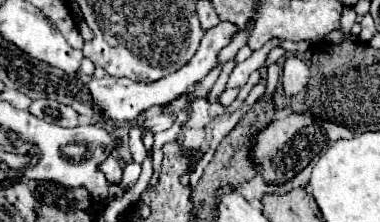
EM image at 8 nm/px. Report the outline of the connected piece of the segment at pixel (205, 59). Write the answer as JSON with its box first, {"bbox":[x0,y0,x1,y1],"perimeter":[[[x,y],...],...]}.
{"bbox":[88,23,236,121],"perimeter":[[[220,23],[218,27],[210,29],[204,33],[204,39],[196,51],[196,55],[190,59],[190,63],[186,63],[182,69],[152,81],[152,83],[138,83],[138,81],[130,81],[130,79],[116,79],[116,77],[104,77],[104,79],[92,79],[88,83],[88,89],[96,101],[96,107],[100,111],[104,111],[108,115],[108,119],[114,121],[134,121],[136,117],[140,117],[144,111],[148,111],[150,107],[158,107],[158,105],[166,105],[172,103],[174,99],[182,97],[188,87],[192,87],[194,83],[198,83],[200,79],[204,79],[208,75],[208,71],[216,65],[216,55],[218,51],[228,45],[232,41],[232,35],[236,33],[236,25],[232,23]]]}

